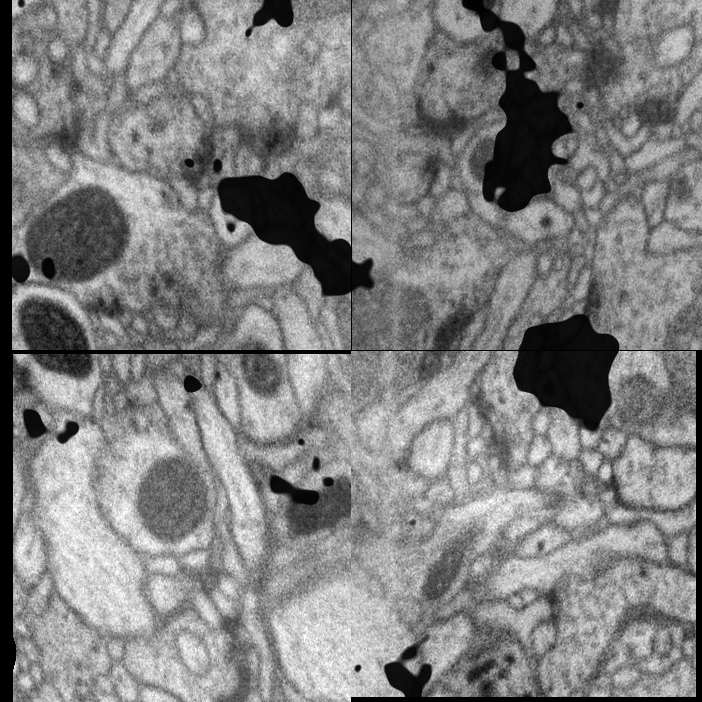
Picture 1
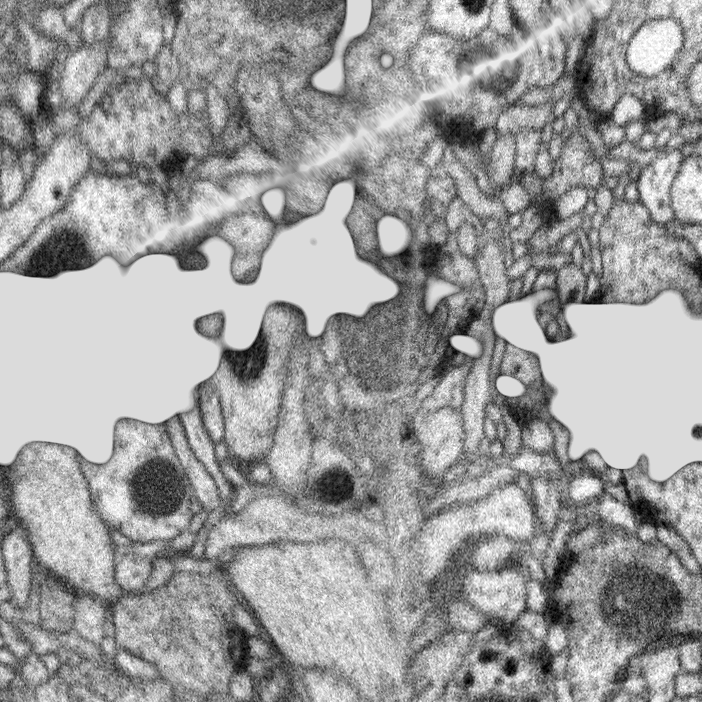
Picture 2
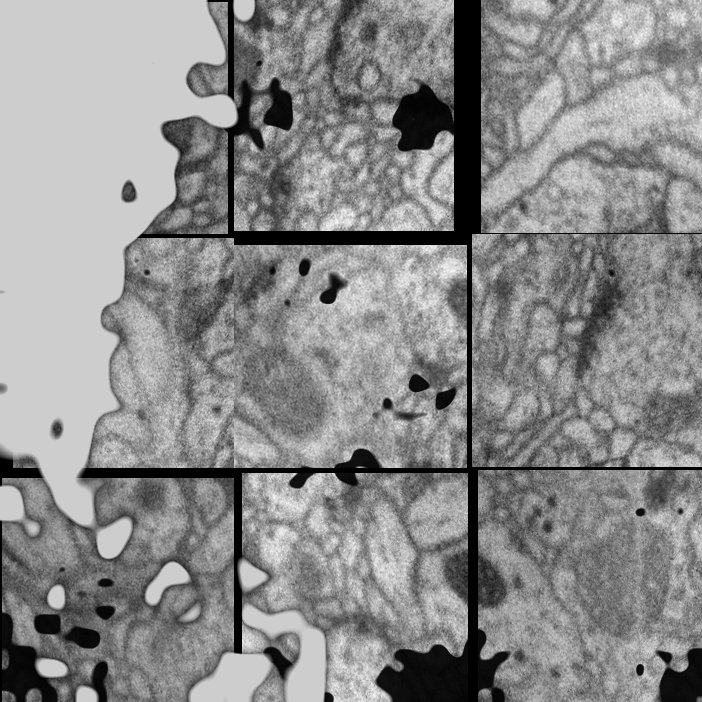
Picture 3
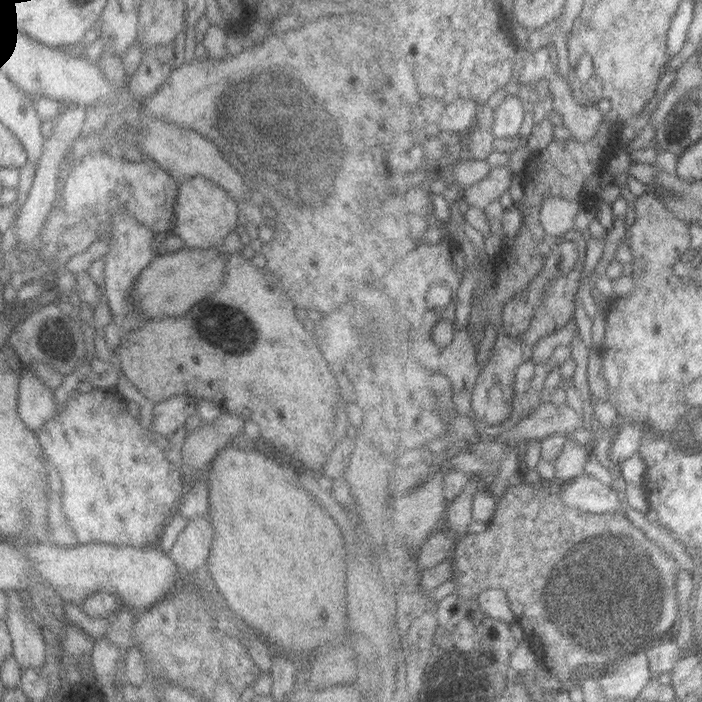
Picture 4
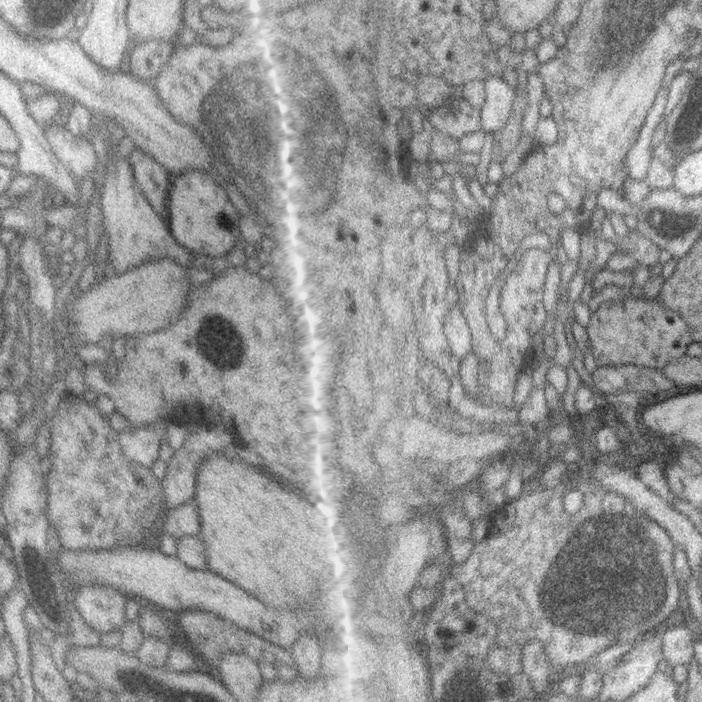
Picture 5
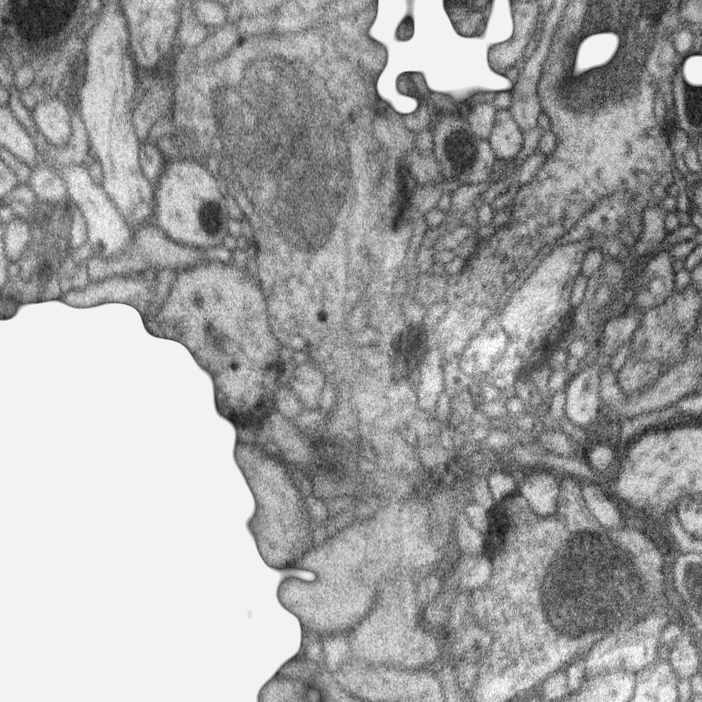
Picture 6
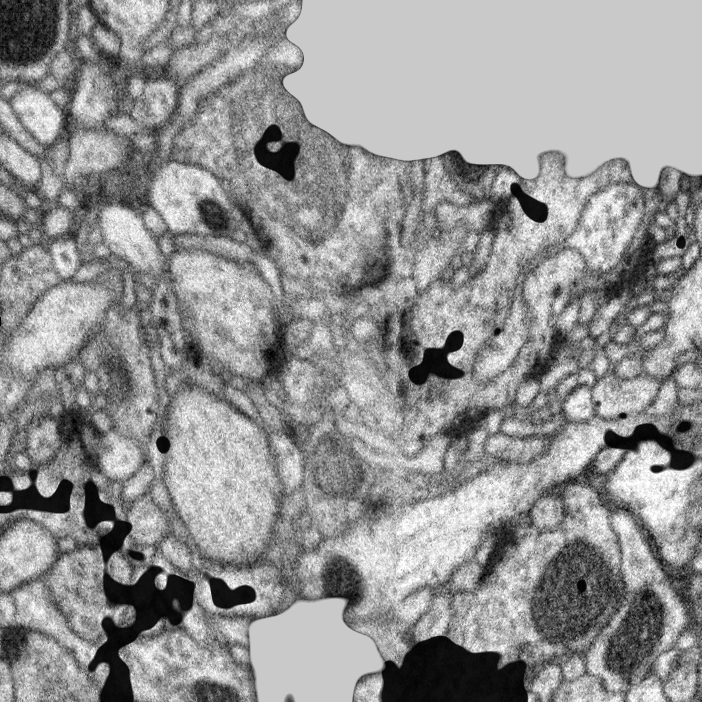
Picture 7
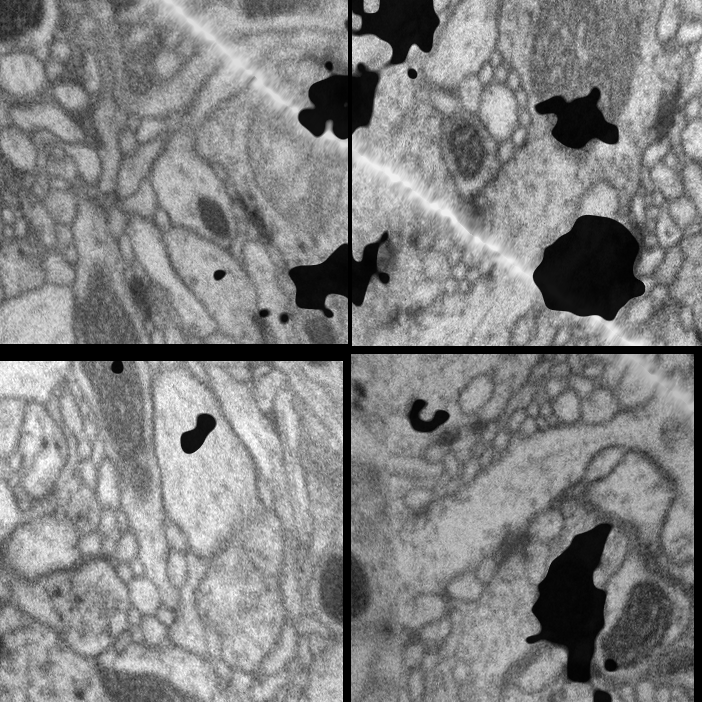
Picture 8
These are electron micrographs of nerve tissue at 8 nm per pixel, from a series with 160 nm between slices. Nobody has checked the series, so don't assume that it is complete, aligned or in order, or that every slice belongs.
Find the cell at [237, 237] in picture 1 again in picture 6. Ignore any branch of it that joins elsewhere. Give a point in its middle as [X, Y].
[186, 202]

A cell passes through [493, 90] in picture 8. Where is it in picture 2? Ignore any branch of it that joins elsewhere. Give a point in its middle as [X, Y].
[529, 144]

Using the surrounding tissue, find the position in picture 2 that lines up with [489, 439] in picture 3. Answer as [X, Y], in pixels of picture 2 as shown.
[493, 418]

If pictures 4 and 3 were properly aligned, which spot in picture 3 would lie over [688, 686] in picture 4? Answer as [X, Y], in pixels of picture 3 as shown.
[214, 216]

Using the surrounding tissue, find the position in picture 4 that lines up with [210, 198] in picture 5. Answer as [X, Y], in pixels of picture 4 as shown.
[207, 194]

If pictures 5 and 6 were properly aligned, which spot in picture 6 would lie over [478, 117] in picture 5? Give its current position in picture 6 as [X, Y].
[483, 148]

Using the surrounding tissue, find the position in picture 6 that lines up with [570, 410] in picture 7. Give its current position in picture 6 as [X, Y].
[566, 407]

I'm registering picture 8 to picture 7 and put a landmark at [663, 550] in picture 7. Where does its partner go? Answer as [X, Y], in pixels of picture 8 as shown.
[665, 551]

